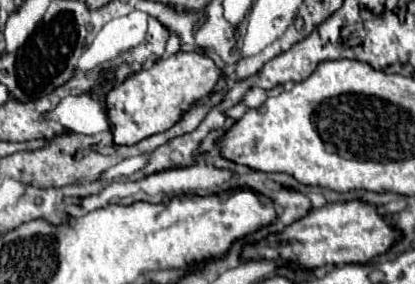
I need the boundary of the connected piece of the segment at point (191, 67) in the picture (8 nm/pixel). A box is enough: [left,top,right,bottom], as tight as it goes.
[107,51,221,145]

